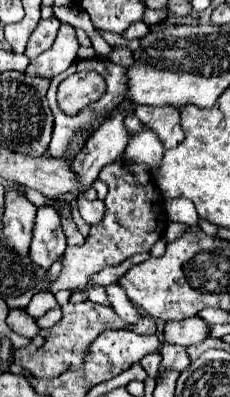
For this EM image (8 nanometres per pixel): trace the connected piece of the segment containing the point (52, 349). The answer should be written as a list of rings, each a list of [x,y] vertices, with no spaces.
[[[85,300],[81,304],[65,304],[63,308],[63,318],[49,330],[41,330],[29,346],[17,350],[17,362],[27,368],[35,378],[47,380],[55,378],[67,370],[79,370],[85,364],[85,352],[91,346],[91,342],[107,328],[127,328],[141,335],[153,334],[157,330],[155,320],[149,320],[149,316],[141,314],[139,322],[127,324],[115,310],[113,306],[103,306],[95,304],[91,300]]]

